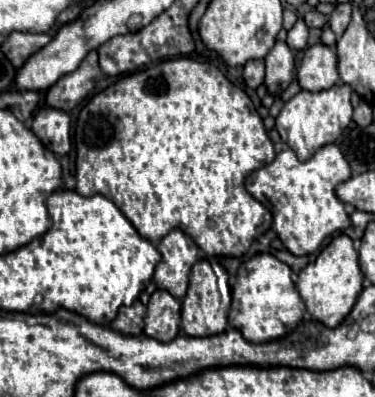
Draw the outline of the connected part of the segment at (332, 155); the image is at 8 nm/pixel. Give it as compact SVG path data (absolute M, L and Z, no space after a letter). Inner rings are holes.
M337 145L321 147L309 161L301 163L291 149L277 153L275 161L253 171L245 187L253 195L263 195L273 213L273 225L277 229L279 239L293 255L309 255L315 253L323 239L339 229L349 227L349 215L343 207L343 201L335 195L335 187L351 177L351 167L345 161L343 153Z

